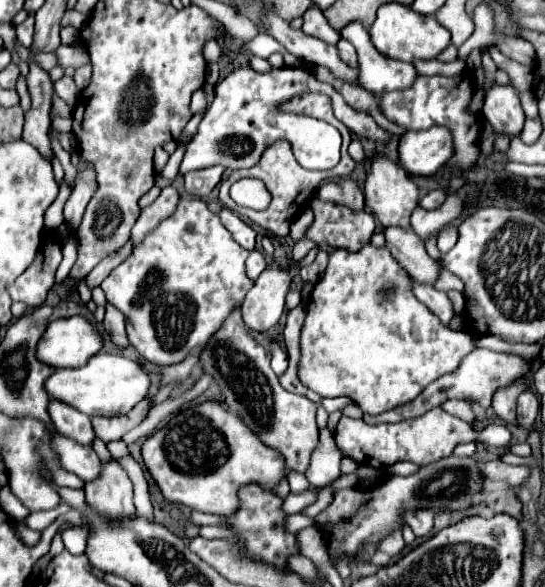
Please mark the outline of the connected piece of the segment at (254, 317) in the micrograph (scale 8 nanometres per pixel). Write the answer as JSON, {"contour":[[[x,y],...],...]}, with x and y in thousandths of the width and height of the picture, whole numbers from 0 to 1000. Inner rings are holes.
{"contour":[[[497,455],[486,458],[468,486],[457,492],[442,533],[450,554],[457,554],[468,564],[494,564],[519,537],[523,526],[523,503],[534,492],[538,472],[527,458]]]}

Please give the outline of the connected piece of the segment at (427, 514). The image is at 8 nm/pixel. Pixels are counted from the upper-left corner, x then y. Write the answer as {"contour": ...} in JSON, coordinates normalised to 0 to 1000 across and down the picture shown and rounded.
{"contour":[[[747,867],[736,874],[739,888],[758,901],[765,915],[780,915],[794,901],[794,867]]]}

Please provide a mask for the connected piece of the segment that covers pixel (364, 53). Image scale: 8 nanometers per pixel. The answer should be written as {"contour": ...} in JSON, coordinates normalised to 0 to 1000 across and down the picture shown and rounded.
{"contour":[[[662,36],[637,39],[626,53],[626,63],[644,70],[659,90],[659,124],[670,138],[673,155],[725,155],[747,152],[754,138],[761,138],[765,121],[758,111],[739,104],[725,104],[717,97],[703,97],[688,77],[681,73],[677,53],[666,46]]]}

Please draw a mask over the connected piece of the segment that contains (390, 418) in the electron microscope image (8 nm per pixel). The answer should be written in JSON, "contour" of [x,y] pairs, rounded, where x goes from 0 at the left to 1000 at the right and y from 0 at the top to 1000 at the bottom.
{"contour":[[[868,595],[857,608],[850,608],[850,615],[842,618],[842,629],[806,642],[806,649],[794,649],[761,683],[736,690],[732,697],[717,697],[710,704],[699,707],[666,707],[666,717],[677,724],[695,724],[695,721],[732,721],[743,714],[758,714],[769,710],[776,704],[783,704],[794,693],[813,690],[824,680],[846,680],[846,683],[861,683],[861,687],[879,687],[886,697],[901,693],[901,676],[912,663],[938,656],[949,642],[960,642],[971,632],[971,615],[952,608],[952,605],[938,605],[938,601],[908,601],[897,595]]]}

